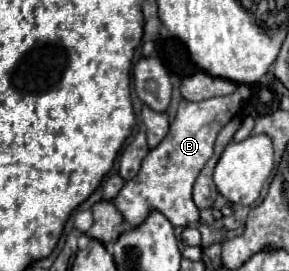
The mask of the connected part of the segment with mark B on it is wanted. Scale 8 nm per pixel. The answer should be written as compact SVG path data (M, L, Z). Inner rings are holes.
M238 85L238 89L226 97L212 97L198 103L186 99L180 101L176 119L172 121L166 139L144 157L140 173L134 179L126 181L126 185L114 199L116 209L124 215L124 221L128 221L130 227L138 227L140 223L144 223L150 211L160 211L174 227L188 227L200 221L200 211L192 201L192 185L204 163L214 153L216 135L232 117L240 113L250 97L250 85Z

